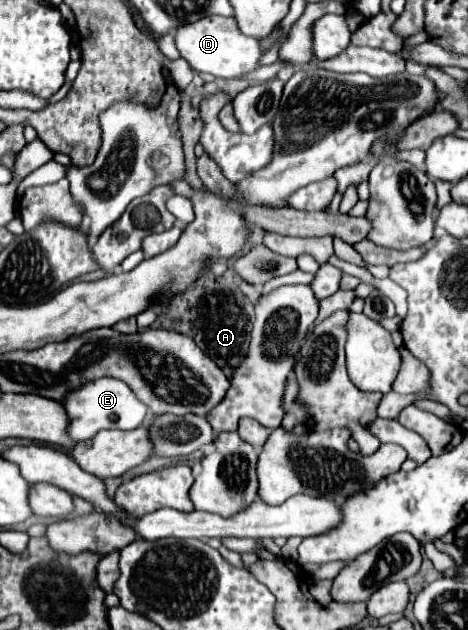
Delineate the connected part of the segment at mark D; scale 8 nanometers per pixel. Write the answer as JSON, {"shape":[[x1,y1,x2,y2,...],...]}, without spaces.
{"shape":[[204,16,192,24,184,24,174,32,174,44,180,56,196,72,206,72,216,78,240,78,258,68,260,44,256,38,240,34,236,22,224,16]]}

